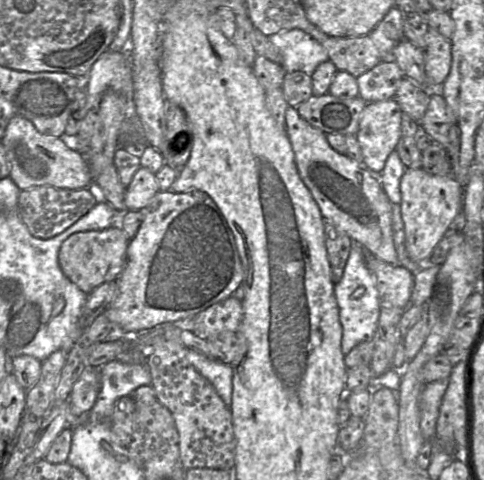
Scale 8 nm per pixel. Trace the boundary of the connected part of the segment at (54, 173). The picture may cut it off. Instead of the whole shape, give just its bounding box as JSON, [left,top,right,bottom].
[1,117,92,190]

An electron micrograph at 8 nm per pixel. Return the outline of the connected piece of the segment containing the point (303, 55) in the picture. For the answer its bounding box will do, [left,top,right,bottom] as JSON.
[268,29,329,76]

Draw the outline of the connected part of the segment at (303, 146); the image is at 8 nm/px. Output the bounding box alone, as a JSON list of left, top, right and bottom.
[285,106,398,265]

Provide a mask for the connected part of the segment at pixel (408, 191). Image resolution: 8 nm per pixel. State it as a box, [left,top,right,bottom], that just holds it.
[400,168,464,264]

